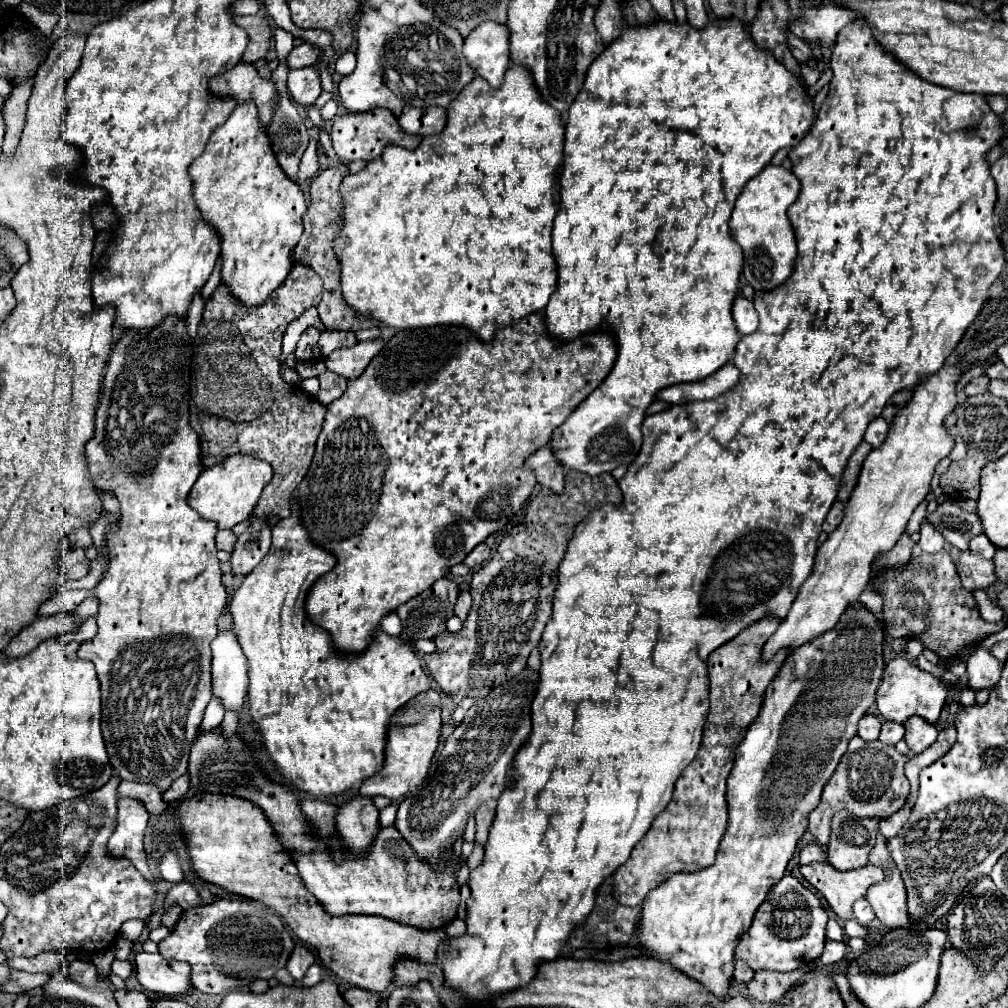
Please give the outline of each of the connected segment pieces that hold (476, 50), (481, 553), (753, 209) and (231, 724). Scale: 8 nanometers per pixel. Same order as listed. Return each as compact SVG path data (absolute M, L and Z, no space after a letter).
M484 22L464 40L462 50L468 66L492 88L500 88L508 70L508 28Z
M478 544L478 546L464 558L464 564L470 566L470 568L478 568L478 566L482 566L488 558L490 558L490 548L488 548L488 544Z
M770 164L746 182L736 200L734 222L730 220L730 232L744 252L742 274L754 290L772 290L792 274L796 240L788 224L786 210L790 208L790 204L796 202L800 188L800 180L790 170Z
M226 712L226 714L224 714L224 720L222 720L222 724L220 724L220 734L228 740L228 738L232 738L236 732L238 732L238 720L236 720L236 716L232 716L232 712Z

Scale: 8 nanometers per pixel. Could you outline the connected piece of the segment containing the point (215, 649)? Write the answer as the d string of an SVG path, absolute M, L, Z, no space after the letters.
M224 630L212 640L212 694L222 700L224 710L244 714L248 690L246 656L230 630Z

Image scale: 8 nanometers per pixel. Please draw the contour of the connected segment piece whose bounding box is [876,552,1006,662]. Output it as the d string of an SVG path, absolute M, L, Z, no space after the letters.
M948 552L940 554L922 554L906 564L902 570L886 572L884 580L876 582L884 584L884 618L888 622L888 634L892 638L914 638L914 614L916 618L924 620L924 630L918 638L924 646L936 652L946 662L954 662L958 652L964 646L976 646L984 636L1000 632L1006 628L1006 622L986 622L980 620L976 602L972 592L962 588L960 576L956 572L956 564L952 562Z

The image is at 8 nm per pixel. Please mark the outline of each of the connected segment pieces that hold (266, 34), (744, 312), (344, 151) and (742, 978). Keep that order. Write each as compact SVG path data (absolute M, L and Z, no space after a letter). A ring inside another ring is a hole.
M254 14L254 16L236 16L234 22L240 24L240 28L244 28L248 34L248 46L244 50L242 62L252 64L252 62L264 58L270 50L270 38L272 38L270 20L266 16Z
M736 296L734 304L732 304L732 318L736 324L736 330L740 336L752 334L758 328L758 314L754 310L754 304L744 298L744 296Z
M374 108L374 110L364 112L364 114L344 114L344 116L338 116L334 120L334 124L332 124L330 138L332 138L336 154L340 156L340 160L344 164L354 162L354 160L366 160L366 162L376 160L376 158L380 158L382 148L388 146L388 144L396 144L396 146L414 150L420 144L420 140L422 140L422 136L406 134L400 128L398 118L392 112L388 112L386 108Z
M736 962L736 970L734 970L734 978L736 978L736 982L740 984L740 986L746 986L750 980L752 980L752 976L754 976L754 972L750 970L750 968L744 968L744 964L740 964L740 962Z

